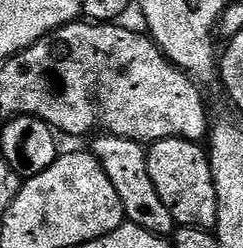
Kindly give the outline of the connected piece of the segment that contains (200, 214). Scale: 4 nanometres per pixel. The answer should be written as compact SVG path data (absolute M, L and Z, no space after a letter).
M179 137L153 142L146 154L146 170L152 179L152 187L156 187L156 195L160 195L160 203L168 207L175 226L207 231L217 226L216 183L212 179L207 150L199 142Z

